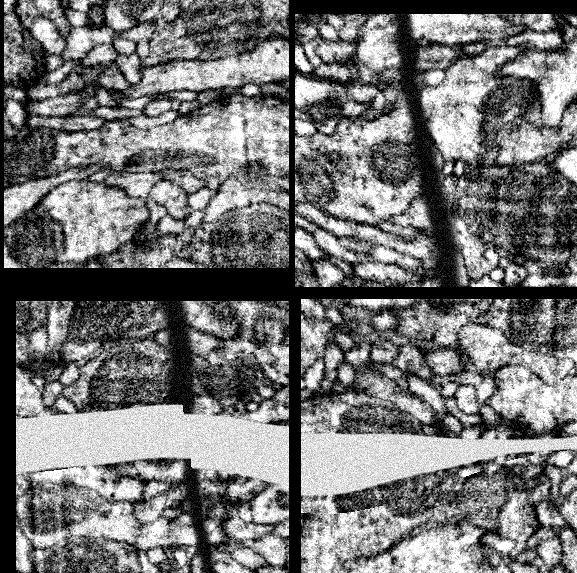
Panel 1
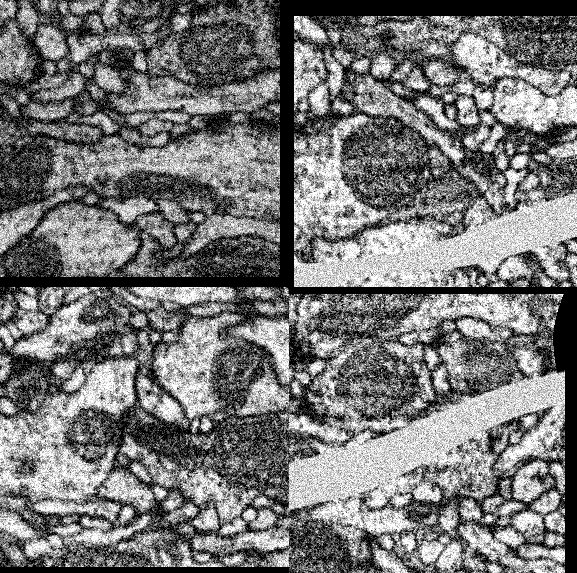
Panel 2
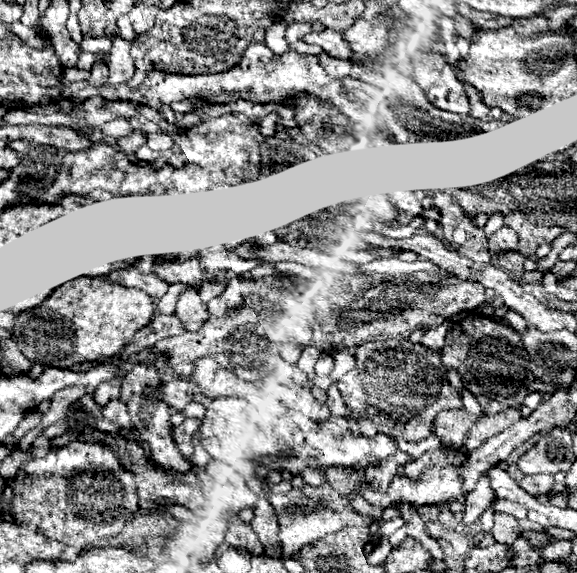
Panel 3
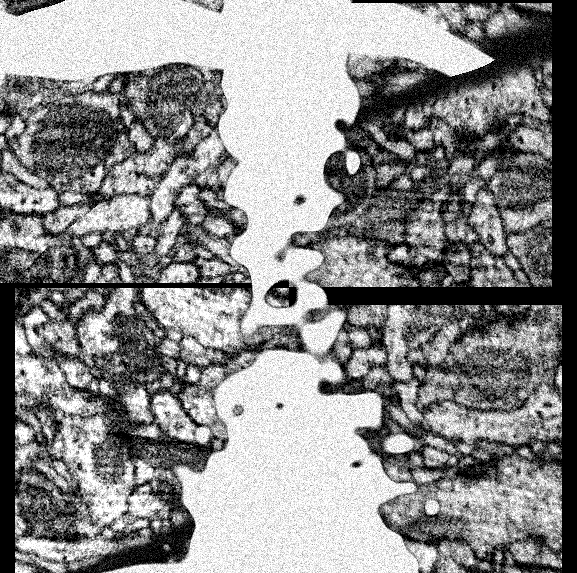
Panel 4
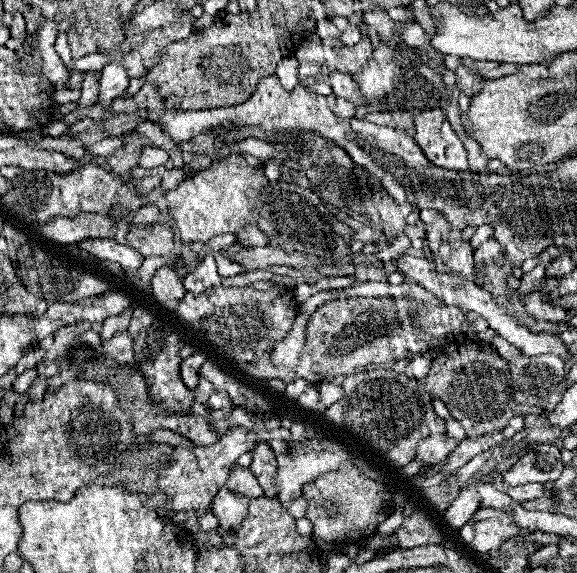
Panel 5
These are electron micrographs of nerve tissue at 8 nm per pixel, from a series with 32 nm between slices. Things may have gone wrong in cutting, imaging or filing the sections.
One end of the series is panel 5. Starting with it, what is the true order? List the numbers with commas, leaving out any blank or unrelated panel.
5, 3, 4, 1, 2

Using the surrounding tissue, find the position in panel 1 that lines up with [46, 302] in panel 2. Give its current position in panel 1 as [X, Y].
[346, 29]

